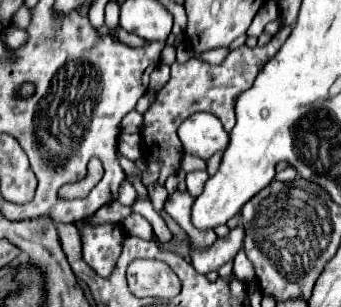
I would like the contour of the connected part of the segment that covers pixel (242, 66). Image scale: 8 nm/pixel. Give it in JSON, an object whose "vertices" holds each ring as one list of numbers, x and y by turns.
{"vertices":[[283,26,271,38,271,42,267,46,263,46,263,48,241,46,237,50,231,50,229,56,219,66,207,64,201,58,191,58,185,64,173,64,171,66,171,78,157,92,155,104,145,112,145,124,143,124,143,130,141,130,143,146,145,146,143,158,147,162,159,160,159,164,161,164,159,184,165,184,167,176,175,174,181,168,183,148,181,148,181,142,177,135,177,129,181,122,195,112,211,112,223,122,225,130,229,132,235,126,235,102,237,102,239,94,245,92,247,88,251,88,251,84,255,82,261,68,267,64,271,54,279,52,279,48,283,46,283,42,287,40,289,34,291,34,291,26]]}

